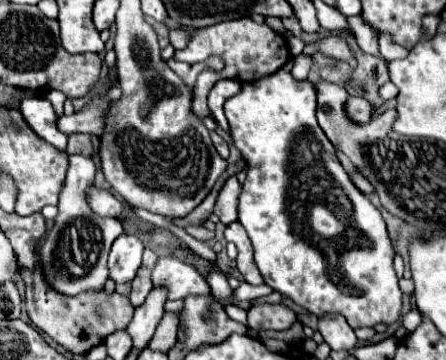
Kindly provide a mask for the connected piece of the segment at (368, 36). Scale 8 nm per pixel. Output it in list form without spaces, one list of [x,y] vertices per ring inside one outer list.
[[[349,17],[349,29],[353,31],[353,35],[357,37],[357,43],[359,47],[365,51],[365,53],[371,53],[371,55],[379,55],[379,47],[377,47],[377,37],[375,37],[375,31],[371,25],[367,25],[367,21],[363,17]]]

